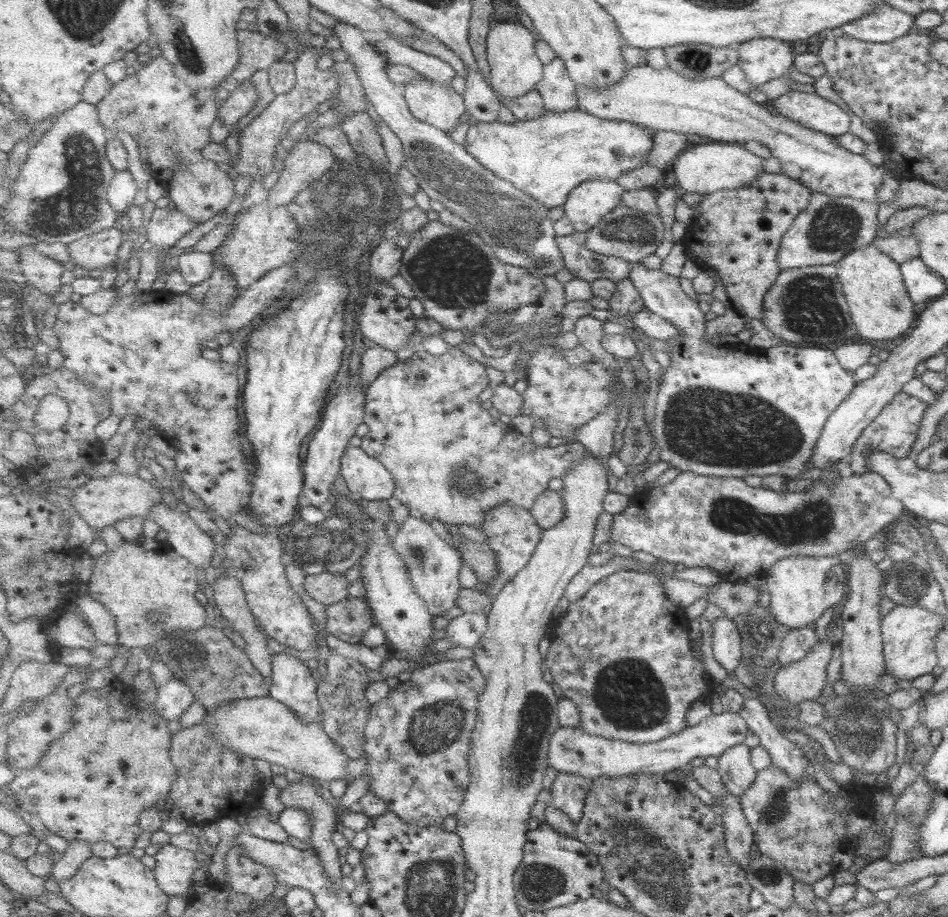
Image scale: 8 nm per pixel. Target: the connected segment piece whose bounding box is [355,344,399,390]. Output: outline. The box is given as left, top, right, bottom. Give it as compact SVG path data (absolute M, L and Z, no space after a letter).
M373 344L371 348L368 348L363 354L361 363L355 371L359 375L359 385L363 385L366 390L368 386L386 369L394 367L398 363L398 356L396 352L393 352L387 347Z

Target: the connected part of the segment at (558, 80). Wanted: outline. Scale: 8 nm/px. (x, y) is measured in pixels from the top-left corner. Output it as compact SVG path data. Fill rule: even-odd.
M561 58L544 64L544 79L536 84L542 94L547 112L571 112L579 110L578 87Z

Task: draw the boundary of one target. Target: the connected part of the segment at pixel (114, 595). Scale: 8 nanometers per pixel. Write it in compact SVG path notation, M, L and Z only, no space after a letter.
M141 535L134 540L123 540L121 547L105 552L96 559L88 594L107 605L117 617L118 644L124 644L129 648L145 647L152 650L153 646L160 642L160 638L169 631L177 629L196 631L207 626L207 610L203 604L199 604L195 596L195 592L198 592L199 580L194 571L195 566L185 557L178 555L167 539Z

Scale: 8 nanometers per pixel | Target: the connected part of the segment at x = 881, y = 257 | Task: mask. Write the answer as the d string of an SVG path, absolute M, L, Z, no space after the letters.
M871 244L849 252L835 263L837 280L856 334L863 341L897 340L905 336L915 322L913 303L906 293L899 265Z

